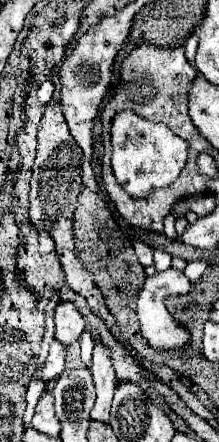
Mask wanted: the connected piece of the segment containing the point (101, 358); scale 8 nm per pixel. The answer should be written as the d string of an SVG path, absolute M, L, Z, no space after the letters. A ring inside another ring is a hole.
M102 343L94 345L94 355L92 355L92 379L94 379L94 389L96 389L96 403L90 413L90 419L100 421L100 423L110 423L110 405L116 389L116 375L114 375L114 365L110 361L110 349L104 347Z

